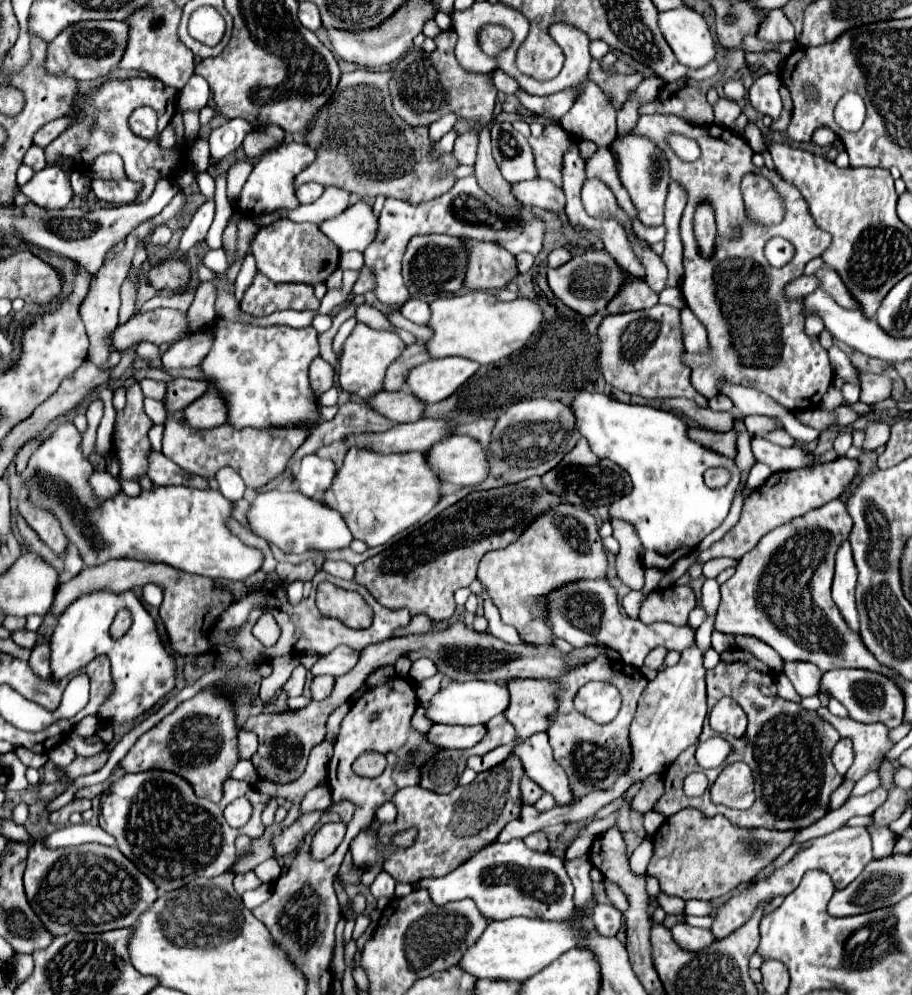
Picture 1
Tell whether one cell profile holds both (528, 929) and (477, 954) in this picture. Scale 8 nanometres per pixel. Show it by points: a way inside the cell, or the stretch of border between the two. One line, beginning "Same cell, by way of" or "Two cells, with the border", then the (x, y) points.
Same cell, by way of (518, 953)

